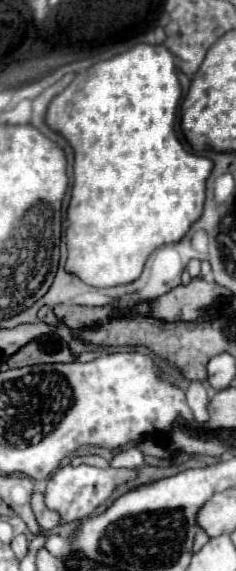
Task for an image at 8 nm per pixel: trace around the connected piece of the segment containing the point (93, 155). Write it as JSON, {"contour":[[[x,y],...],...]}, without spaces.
{"contour":[[[139,44],[133,46],[131,50],[111,58],[111,60],[103,60],[97,62],[95,66],[91,66],[87,72],[81,72],[73,78],[73,82],[59,94],[53,98],[53,102],[49,104],[47,110],[47,124],[53,130],[59,130],[69,144],[75,150],[75,184],[71,190],[71,202],[67,208],[67,220],[69,220],[69,228],[65,232],[65,238],[69,238],[69,256],[67,256],[67,264],[65,270],[75,274],[77,278],[81,278],[85,284],[95,286],[95,288],[109,288],[109,286],[119,286],[119,284],[129,284],[133,280],[137,280],[141,276],[143,264],[145,260],[163,244],[173,244],[179,242],[185,232],[189,230],[189,226],[201,216],[203,212],[203,204],[205,204],[205,184],[207,178],[213,170],[213,162],[205,156],[197,156],[193,152],[187,152],[181,144],[181,140],[175,134],[175,112],[179,106],[179,98],[181,98],[181,86],[179,86],[179,78],[177,78],[177,70],[175,70],[175,56],[163,46],[151,46],[151,44]]]}

